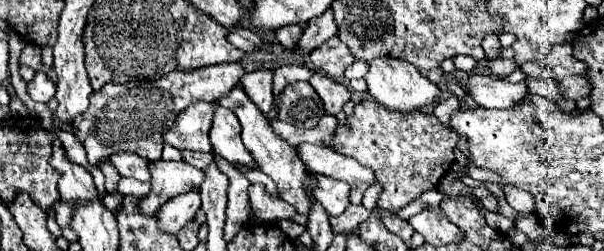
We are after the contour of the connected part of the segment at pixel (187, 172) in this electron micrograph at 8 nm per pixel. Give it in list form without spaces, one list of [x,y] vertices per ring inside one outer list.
[[[153,161],[149,171],[151,193],[141,197],[137,203],[137,209],[141,209],[141,215],[145,217],[153,217],[159,207],[163,207],[173,197],[185,191],[197,191],[205,181],[203,169],[191,167],[185,161]]]

